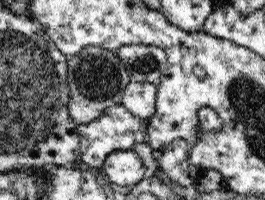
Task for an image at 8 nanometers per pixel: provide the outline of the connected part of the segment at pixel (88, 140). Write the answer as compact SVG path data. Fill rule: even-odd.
M122 104L115 105L97 120L77 126L79 158L91 168L101 169L112 151L132 149L132 145L141 138L143 124Z

